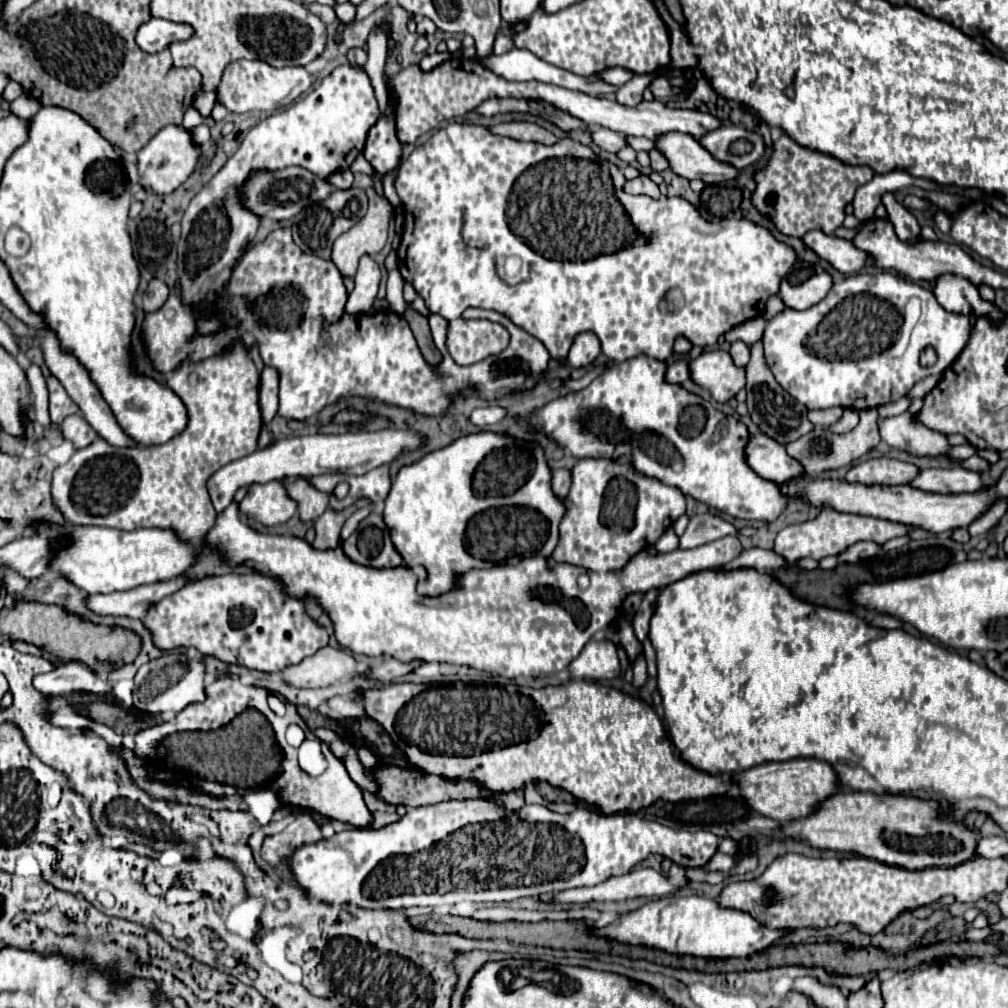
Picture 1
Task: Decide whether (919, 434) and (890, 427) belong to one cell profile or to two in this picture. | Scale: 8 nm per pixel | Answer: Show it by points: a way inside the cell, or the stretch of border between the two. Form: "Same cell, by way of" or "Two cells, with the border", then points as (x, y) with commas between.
Same cell, by way of (905, 430)

